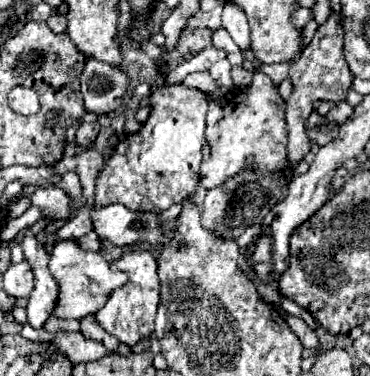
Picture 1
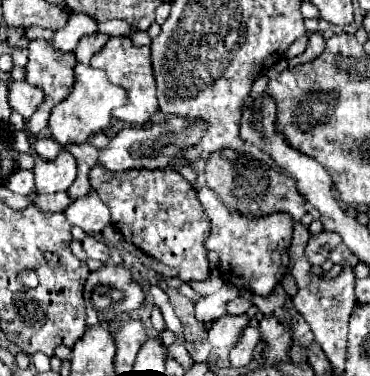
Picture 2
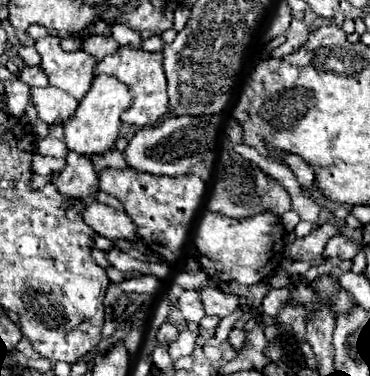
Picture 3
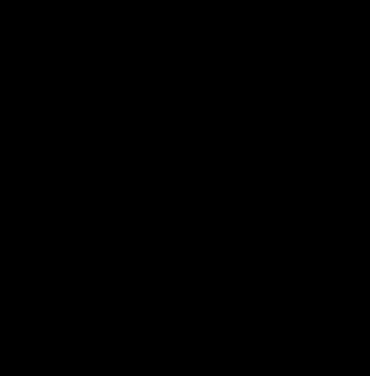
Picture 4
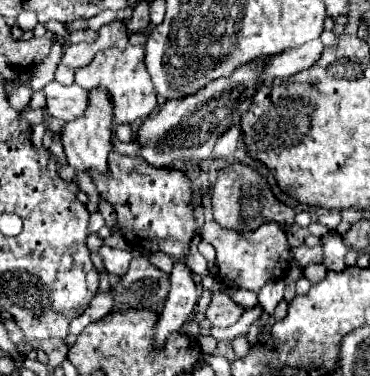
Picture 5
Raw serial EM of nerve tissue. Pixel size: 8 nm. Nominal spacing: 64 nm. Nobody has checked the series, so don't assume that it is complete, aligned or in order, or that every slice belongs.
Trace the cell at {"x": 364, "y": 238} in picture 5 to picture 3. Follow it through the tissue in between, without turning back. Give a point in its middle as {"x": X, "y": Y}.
{"x": 339, "y": 246}

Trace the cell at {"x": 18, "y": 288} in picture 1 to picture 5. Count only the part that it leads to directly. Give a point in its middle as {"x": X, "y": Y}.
{"x": 65, "y": 103}

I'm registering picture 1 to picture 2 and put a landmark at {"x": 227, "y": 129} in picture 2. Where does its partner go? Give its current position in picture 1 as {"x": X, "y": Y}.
{"x": 227, "y": 246}

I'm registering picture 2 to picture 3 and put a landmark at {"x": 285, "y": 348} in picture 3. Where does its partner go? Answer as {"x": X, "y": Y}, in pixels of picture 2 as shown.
{"x": 297, "y": 353}

